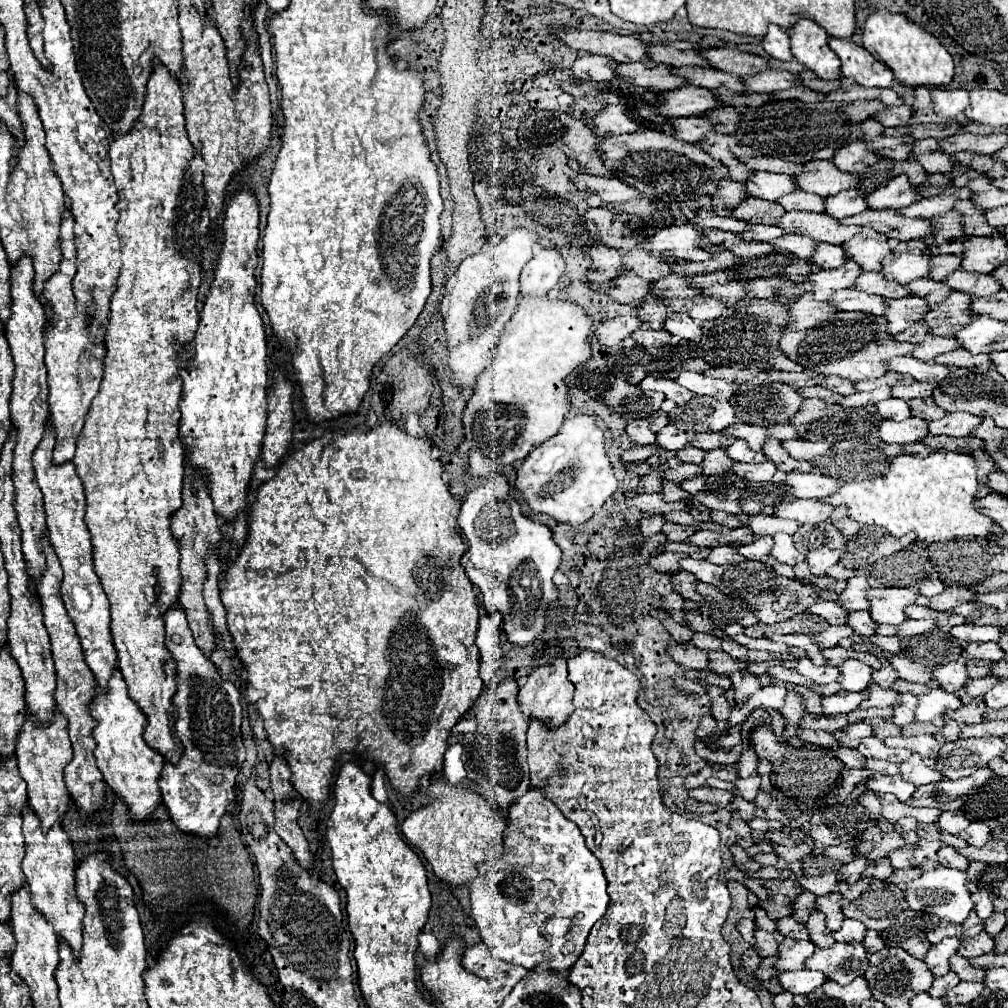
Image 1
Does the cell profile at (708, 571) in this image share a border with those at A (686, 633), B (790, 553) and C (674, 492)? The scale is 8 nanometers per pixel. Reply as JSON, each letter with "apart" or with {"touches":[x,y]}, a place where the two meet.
{"A":"apart","B":"apart","C":"apart"}

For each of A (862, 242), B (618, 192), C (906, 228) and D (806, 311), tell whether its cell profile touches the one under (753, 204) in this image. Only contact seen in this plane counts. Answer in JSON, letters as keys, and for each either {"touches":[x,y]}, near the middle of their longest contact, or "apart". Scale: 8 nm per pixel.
{"A":"apart","B":"apart","C":"apart","D":"apart"}

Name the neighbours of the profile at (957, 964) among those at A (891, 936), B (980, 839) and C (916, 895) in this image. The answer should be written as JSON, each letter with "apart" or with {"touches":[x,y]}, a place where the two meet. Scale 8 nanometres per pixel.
{"A":"apart","B":"apart","C":"apart"}

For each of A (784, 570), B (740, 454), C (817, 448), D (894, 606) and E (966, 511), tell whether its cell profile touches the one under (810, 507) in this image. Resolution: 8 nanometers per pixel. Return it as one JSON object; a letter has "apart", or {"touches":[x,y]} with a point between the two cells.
{"A":"apart","B":"apart","C":"apart","D":"apart","E":{"touches":[827,502]}}

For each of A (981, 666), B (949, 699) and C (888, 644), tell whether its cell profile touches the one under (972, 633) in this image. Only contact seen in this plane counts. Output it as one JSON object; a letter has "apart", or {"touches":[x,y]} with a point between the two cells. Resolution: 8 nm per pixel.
{"A":"apart","B":"apart","C":"apart"}

